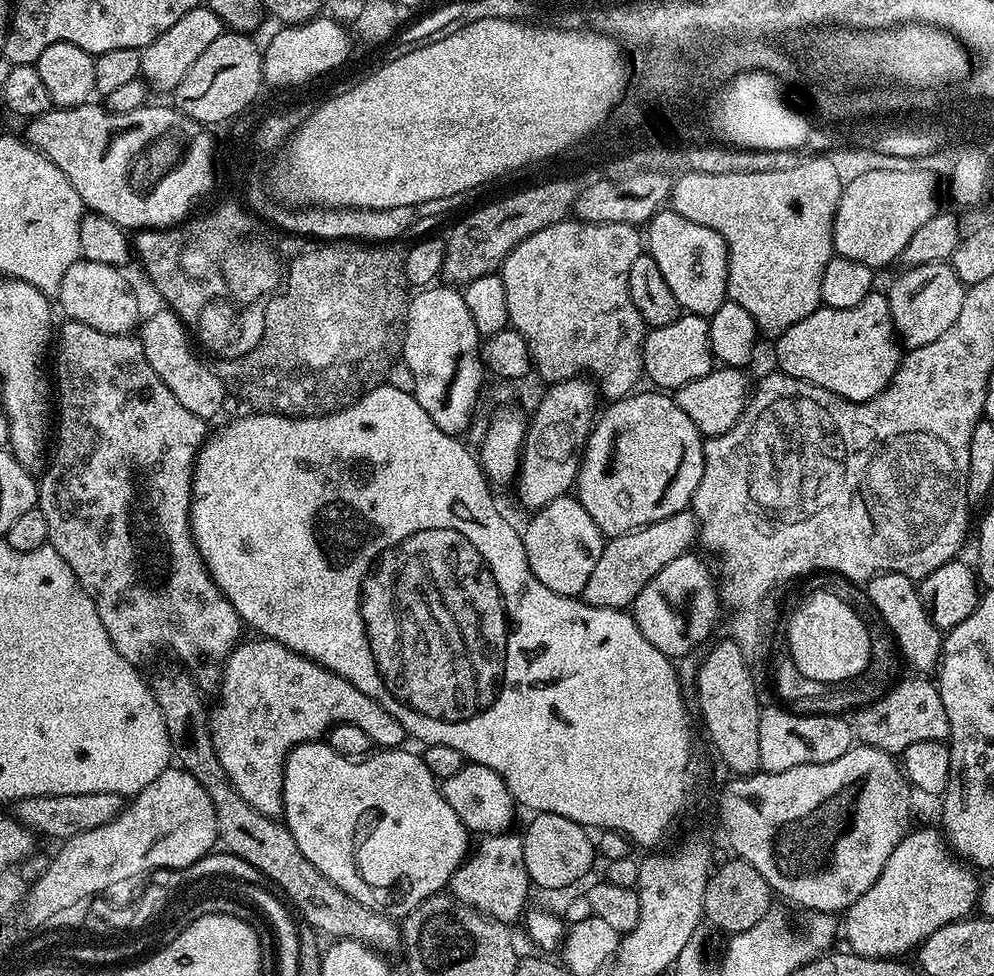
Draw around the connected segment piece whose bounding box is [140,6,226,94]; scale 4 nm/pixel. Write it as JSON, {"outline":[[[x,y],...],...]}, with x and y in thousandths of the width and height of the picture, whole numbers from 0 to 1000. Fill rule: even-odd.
{"outline":[[[208,6],[191,10],[191,14],[183,14],[183,18],[179,18],[179,23],[175,23],[175,27],[167,31],[167,35],[159,35],[155,43],[151,43],[143,50],[141,78],[145,85],[156,93],[158,90],[161,94],[176,95],[183,80],[187,80],[187,72],[191,72],[195,64],[199,64],[203,51],[207,51],[207,47],[211,47],[211,43],[215,43],[215,39],[219,39],[226,31],[227,28],[219,14]]]}

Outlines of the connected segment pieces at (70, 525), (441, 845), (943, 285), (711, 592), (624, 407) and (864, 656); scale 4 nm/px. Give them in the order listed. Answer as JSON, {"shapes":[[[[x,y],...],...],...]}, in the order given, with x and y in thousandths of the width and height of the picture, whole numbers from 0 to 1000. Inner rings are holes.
{"shapes":[[[[68,328],[64,333],[59,333],[54,344],[54,361],[56,357],[56,385],[54,381],[54,398],[60,401],[60,431],[54,434],[54,459],[56,464],[51,464],[50,474],[47,476],[48,485],[38,492],[38,518],[42,528],[46,530],[46,539],[50,543],[48,556],[62,572],[66,572],[66,580],[74,584],[82,605],[97,619],[99,633],[103,633],[103,641],[107,641],[107,650],[111,650],[111,658],[115,658],[115,666],[127,674],[127,678],[141,682],[144,676],[152,674],[156,668],[166,664],[174,668],[176,675],[184,683],[193,690],[197,700],[202,706],[216,706],[221,699],[222,682],[229,677],[229,672],[242,659],[241,643],[243,636],[241,630],[235,625],[235,621],[227,614],[224,605],[217,599],[213,591],[209,589],[209,581],[201,571],[197,563],[197,555],[193,552],[193,477],[197,474],[197,467],[201,464],[207,448],[210,446],[210,435],[203,428],[191,424],[179,408],[155,383],[155,375],[147,371],[147,363],[143,359],[140,347],[136,343],[107,342],[103,338],[95,338],[95,334],[87,334],[77,328]]],[[[315,760],[312,762],[301,762],[291,773],[286,782],[286,831],[284,833],[285,843],[292,850],[296,863],[300,863],[300,871],[320,887],[336,908],[343,910],[352,920],[364,924],[364,928],[372,928],[372,932],[384,934],[387,939],[405,941],[411,934],[415,934],[421,927],[434,918],[446,915],[452,909],[455,897],[460,893],[463,886],[467,884],[473,873],[473,853],[471,847],[453,830],[453,822],[449,822],[444,804],[439,796],[429,789],[429,781],[426,774],[409,770],[409,765],[382,766],[365,777],[351,777],[340,773],[328,760]]],[[[936,268],[928,273],[909,275],[906,283],[891,295],[893,313],[895,314],[895,326],[897,333],[901,336],[901,343],[904,351],[910,358],[927,357],[936,355],[964,326],[968,318],[972,292],[960,281],[957,269]]],[[[696,569],[683,570],[674,576],[674,580],[666,580],[666,584],[662,584],[662,588],[646,600],[646,609],[642,609],[634,621],[646,652],[657,662],[662,662],[666,670],[677,674],[692,671],[703,660],[711,661],[717,655],[716,647],[724,635],[726,612],[722,606],[721,591],[717,583],[716,586],[712,583],[710,575]]],[[[641,400],[634,406],[628,406],[625,410],[613,413],[612,419],[609,422],[607,419],[603,423],[600,433],[596,435],[596,443],[592,446],[592,455],[588,458],[588,466],[584,468],[584,485],[579,487],[577,507],[586,514],[586,518],[590,518],[590,527],[594,527],[594,531],[598,531],[598,539],[602,539],[602,543],[606,543],[606,547],[610,551],[625,549],[631,545],[649,541],[652,537],[669,533],[678,527],[689,524],[695,517],[698,506],[702,502],[702,494],[706,494],[709,448],[704,446],[702,436],[698,436],[698,432],[694,432],[692,425],[680,415],[679,409],[675,405],[664,400],[655,401]]],[[[826,605],[811,612],[794,633],[792,671],[811,695],[827,703],[848,702],[867,692],[877,680],[873,642],[850,615]]]]}

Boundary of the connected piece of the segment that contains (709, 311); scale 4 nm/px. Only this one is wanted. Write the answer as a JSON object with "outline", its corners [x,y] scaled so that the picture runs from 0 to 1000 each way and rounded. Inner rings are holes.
{"outline":[[[665,215],[650,231],[650,258],[662,268],[674,301],[682,305],[689,321],[709,326],[717,324],[732,306],[732,253],[714,232],[702,232],[686,219]]]}

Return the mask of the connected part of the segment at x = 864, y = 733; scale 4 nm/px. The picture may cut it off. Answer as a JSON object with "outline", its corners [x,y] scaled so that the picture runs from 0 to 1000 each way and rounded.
{"outline":[[[934,695],[922,696],[926,697],[902,696],[884,717],[860,731],[859,754],[866,763],[905,773],[911,764],[920,764],[920,760],[955,757],[956,736],[952,736],[945,704]]]}

